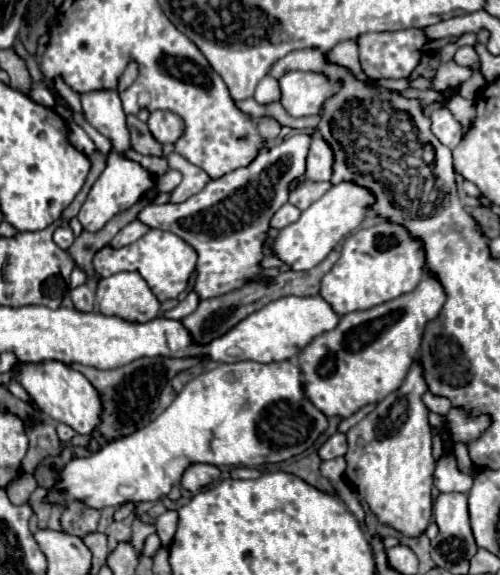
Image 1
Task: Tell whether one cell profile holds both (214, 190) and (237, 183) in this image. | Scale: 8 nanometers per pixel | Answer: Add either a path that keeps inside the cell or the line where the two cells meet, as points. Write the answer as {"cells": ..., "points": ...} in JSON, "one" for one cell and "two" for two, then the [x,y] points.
{"cells":"one","points":[[224,185]]}

